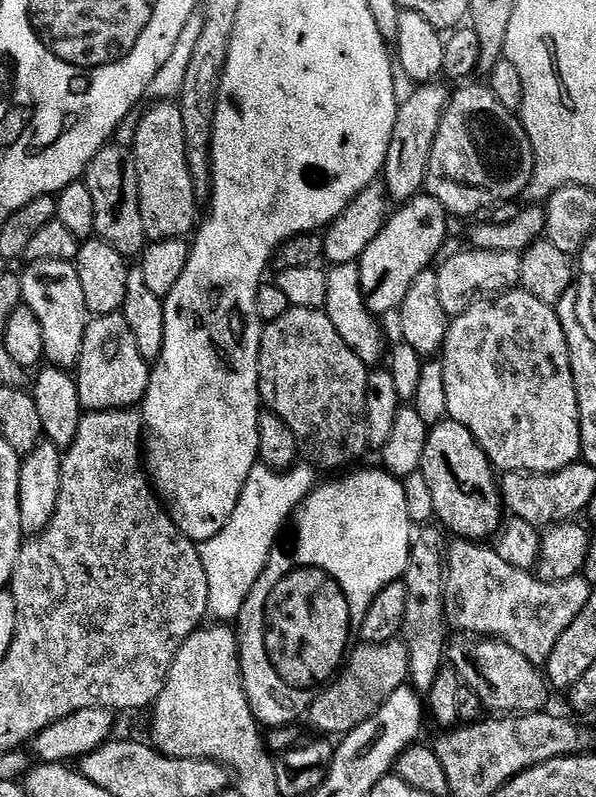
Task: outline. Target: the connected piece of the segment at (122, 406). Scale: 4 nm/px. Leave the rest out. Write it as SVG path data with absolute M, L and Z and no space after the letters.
M123 314L89 319L80 363L74 369L81 409L88 412L135 409L148 389L150 364L144 360L146 353L138 346L134 330L130 330Z

